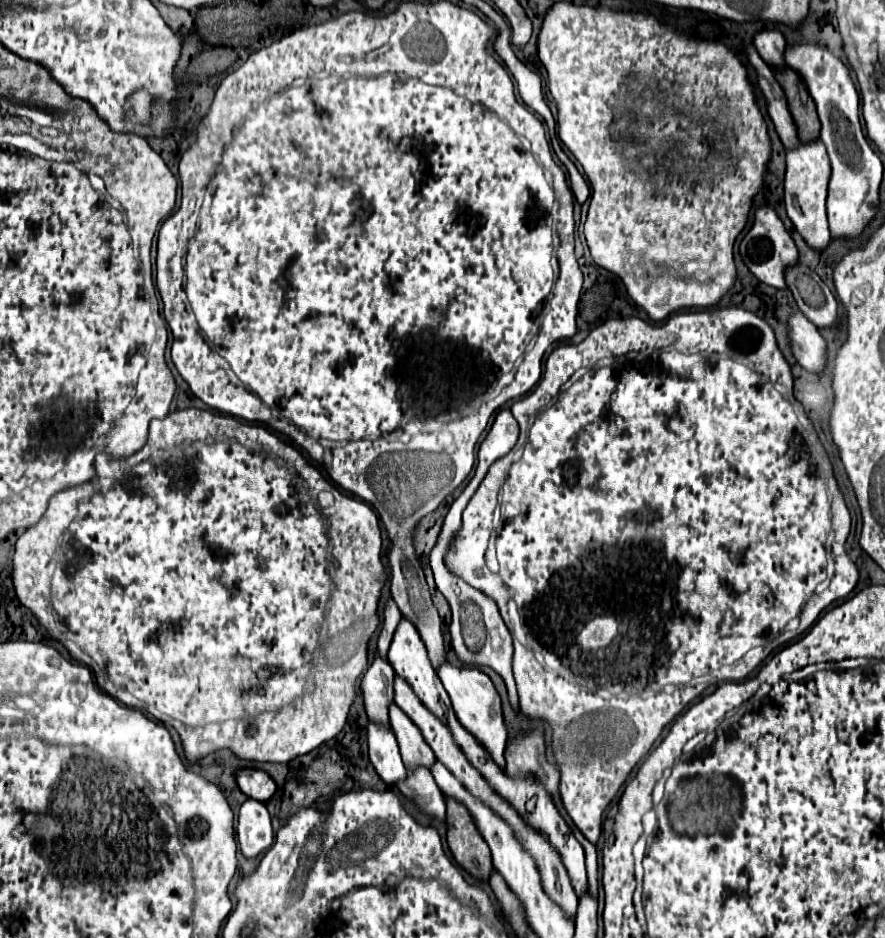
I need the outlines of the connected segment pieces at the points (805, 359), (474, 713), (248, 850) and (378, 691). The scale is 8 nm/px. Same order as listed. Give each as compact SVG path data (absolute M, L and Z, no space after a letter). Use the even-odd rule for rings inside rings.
M802 312L790 316L788 326L792 350L798 364L812 374L822 374L828 362L828 348L824 336L806 316L802 316Z
M450 662L442 664L438 668L438 676L452 700L452 708L454 714L458 718L458 722L472 734L476 736L476 740L486 748L486 752L492 756L492 760L496 760L500 770L506 770L506 760L504 760L504 748L506 748L506 740L508 740L508 732L506 732L506 724L502 720L502 708L500 708L500 696L492 684L492 680L482 674L478 668L466 668L466 666L452 666Z
M248 798L238 814L236 836L240 842L240 849L244 856L256 858L258 854L266 852L266 848L274 842L272 820L266 806L258 800Z
M380 656L374 658L362 678L362 696L368 718L374 724L388 724L388 704L392 704L392 666Z

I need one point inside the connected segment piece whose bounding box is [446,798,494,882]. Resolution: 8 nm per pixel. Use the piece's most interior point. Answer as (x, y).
(471, 852)

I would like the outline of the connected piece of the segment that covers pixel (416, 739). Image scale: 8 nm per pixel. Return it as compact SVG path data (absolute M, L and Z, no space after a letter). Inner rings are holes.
M396 704L390 706L390 722L400 746L404 766L408 770L414 770L418 766L430 768L432 760L436 760L432 748L424 742L416 724L412 724L412 720L408 720L408 716L404 716L404 712Z

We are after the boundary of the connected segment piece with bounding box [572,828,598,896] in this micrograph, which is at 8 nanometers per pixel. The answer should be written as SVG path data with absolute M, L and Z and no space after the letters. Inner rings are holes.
M572 830L576 840L582 844L584 852L586 852L586 872L588 872L588 892L592 892L592 896L598 896L598 862L596 862L596 848L592 842L588 842L580 830Z

